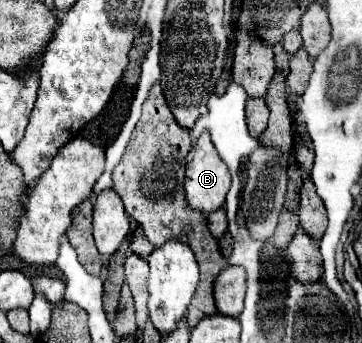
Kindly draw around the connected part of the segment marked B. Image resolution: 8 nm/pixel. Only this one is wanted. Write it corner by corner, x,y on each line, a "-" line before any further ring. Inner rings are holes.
206,132
200,134
196,146
190,150
190,154
186,158
184,188
186,188
186,200
194,210
210,214
212,210
218,210
220,206
224,206
226,192
230,190
230,170
222,162
222,158
218,158
218,152
214,150
214,144
210,140
210,134
206,134

